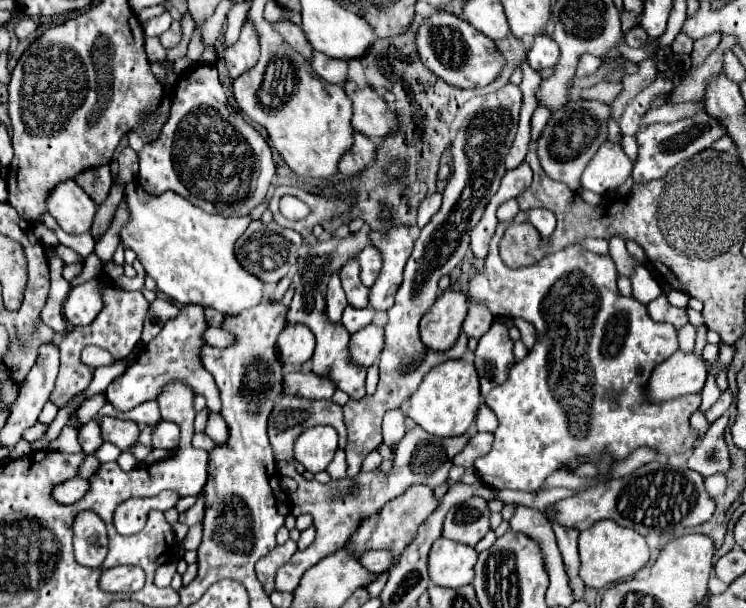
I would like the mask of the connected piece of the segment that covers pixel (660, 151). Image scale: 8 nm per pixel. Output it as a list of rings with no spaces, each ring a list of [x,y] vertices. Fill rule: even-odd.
[[[700,112],[690,118],[680,118],[680,120],[668,122],[668,124],[662,124],[662,122],[650,124],[646,130],[640,130],[636,134],[640,152],[638,152],[638,160],[634,164],[634,170],[632,170],[634,182],[650,182],[650,180],[662,178],[680,160],[692,158],[700,150],[710,148],[718,138],[722,138],[726,134],[728,134],[726,126],[718,118],[710,116],[708,112]]]

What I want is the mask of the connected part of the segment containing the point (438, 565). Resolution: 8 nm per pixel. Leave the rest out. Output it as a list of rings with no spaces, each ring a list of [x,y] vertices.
[[[438,538],[428,556],[430,580],[444,588],[460,588],[470,584],[474,578],[476,560],[478,552],[472,546]]]

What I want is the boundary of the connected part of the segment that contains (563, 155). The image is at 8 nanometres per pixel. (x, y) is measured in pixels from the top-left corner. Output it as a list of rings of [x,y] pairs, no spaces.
[[[578,98],[570,100],[566,106],[556,110],[538,138],[538,160],[544,172],[554,180],[564,182],[570,190],[578,190],[580,174],[584,172],[586,164],[592,160],[596,150],[608,138],[608,130],[604,128],[610,118],[612,118],[612,108],[600,100]]]

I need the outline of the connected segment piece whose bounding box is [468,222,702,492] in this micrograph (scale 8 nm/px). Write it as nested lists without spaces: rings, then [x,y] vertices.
[[[498,222],[484,268],[468,280],[468,296],[472,302],[484,304],[494,316],[524,318],[526,322],[532,322],[538,342],[522,362],[512,366],[508,380],[484,398],[484,404],[498,416],[500,426],[494,432],[492,450],[474,462],[480,480],[496,490],[510,488],[536,492],[552,472],[576,456],[606,454],[612,462],[620,462],[642,446],[652,448],[662,456],[692,450],[698,434],[690,426],[690,414],[700,408],[702,396],[688,394],[662,404],[646,400],[646,384],[654,366],[678,350],[674,326],[654,322],[648,316],[646,306],[636,298],[620,302],[622,296],[616,288],[618,272],[612,258],[594,254],[582,246],[568,246],[548,254],[532,266],[508,268],[498,254],[498,242],[506,228],[508,222]]]

